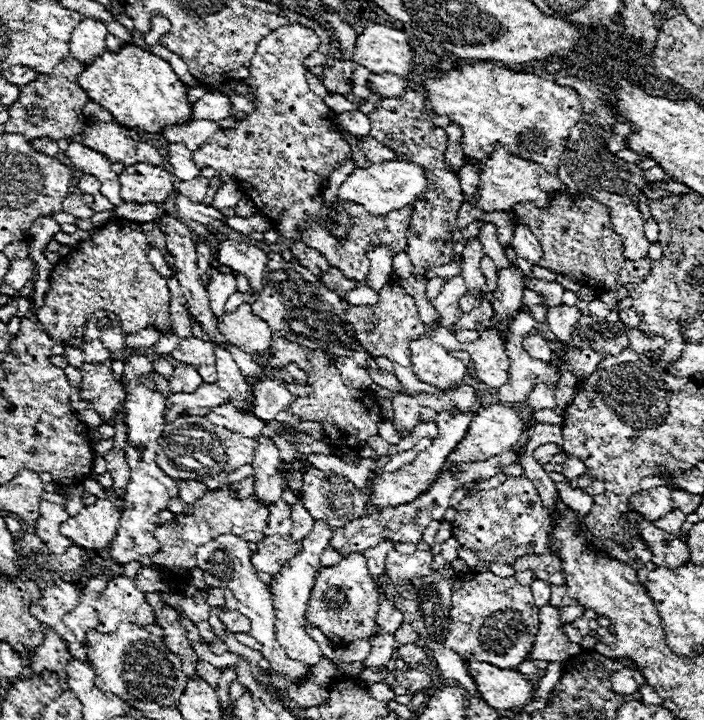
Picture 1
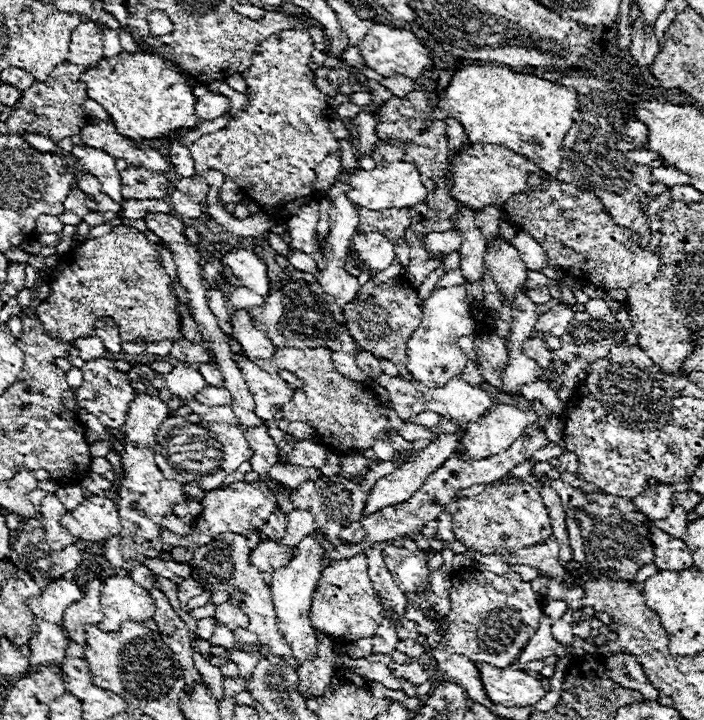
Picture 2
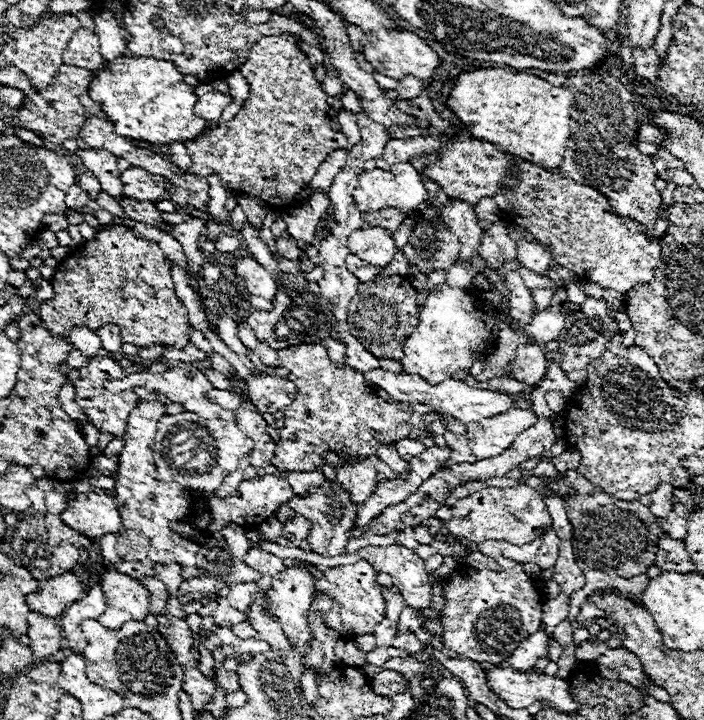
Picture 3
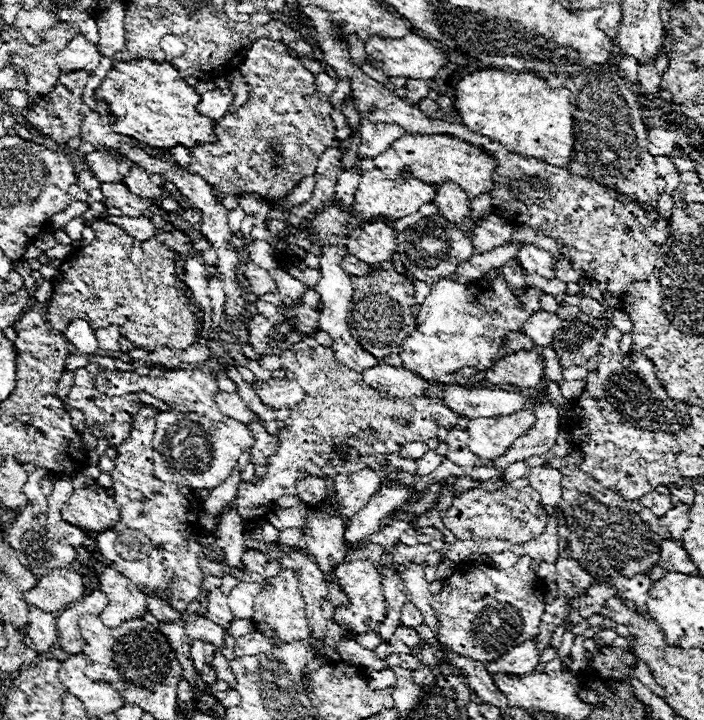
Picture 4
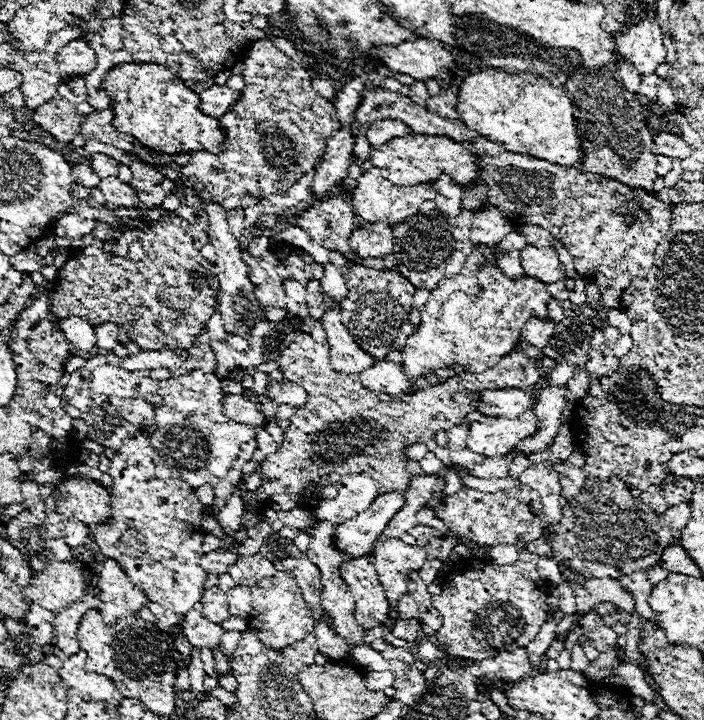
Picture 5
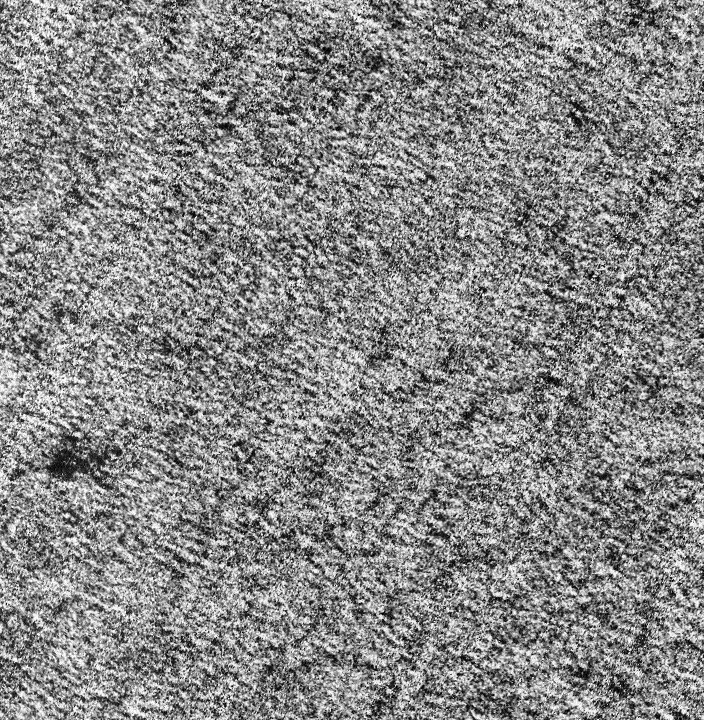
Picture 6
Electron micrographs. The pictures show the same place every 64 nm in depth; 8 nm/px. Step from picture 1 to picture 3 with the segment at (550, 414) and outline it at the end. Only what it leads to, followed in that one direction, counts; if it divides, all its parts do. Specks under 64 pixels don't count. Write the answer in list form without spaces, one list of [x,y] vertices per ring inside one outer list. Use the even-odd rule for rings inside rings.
[[[512,408],[504,414],[466,424],[470,450],[480,460],[498,456],[510,448],[520,432],[528,430],[536,421],[537,416],[532,410]]]

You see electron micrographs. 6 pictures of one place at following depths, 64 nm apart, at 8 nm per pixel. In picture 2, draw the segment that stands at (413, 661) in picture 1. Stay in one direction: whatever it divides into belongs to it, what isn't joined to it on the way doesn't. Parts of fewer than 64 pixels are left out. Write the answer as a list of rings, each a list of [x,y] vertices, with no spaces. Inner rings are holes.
[[[400,640],[400,642],[396,644],[396,648],[398,648],[400,652],[404,652],[404,654],[408,654],[410,658],[418,658],[418,656],[424,652],[424,646],[418,644],[416,640]]]

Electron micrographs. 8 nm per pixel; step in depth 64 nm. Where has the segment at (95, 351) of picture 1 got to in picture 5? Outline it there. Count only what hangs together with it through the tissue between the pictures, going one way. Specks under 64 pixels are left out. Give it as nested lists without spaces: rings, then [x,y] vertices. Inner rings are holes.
[[[68,316],[64,320],[58,320],[58,330],[66,336],[66,340],[78,348],[78,350],[86,350],[90,352],[94,348],[94,332],[92,326],[82,320],[80,316]]]

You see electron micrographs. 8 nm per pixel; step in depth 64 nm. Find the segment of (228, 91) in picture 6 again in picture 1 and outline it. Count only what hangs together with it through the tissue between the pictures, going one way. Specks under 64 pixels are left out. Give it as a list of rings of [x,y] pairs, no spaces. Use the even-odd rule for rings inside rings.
[[[206,92],[202,98],[198,98],[198,102],[194,102],[192,106],[192,118],[194,120],[224,120],[228,116],[232,116],[232,102],[228,96],[224,96],[222,92]]]

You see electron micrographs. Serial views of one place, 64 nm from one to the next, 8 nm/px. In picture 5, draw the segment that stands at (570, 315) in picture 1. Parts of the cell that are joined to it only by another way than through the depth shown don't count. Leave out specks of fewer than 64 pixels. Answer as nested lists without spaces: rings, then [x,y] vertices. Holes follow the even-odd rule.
[[[528,320],[528,324],[524,326],[524,332],[520,336],[522,342],[528,342],[532,346],[538,346],[538,348],[544,348],[550,340],[554,332],[554,324],[548,320],[548,322],[542,322],[542,320]]]

